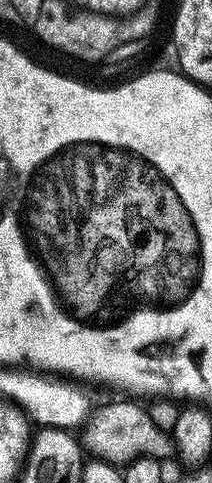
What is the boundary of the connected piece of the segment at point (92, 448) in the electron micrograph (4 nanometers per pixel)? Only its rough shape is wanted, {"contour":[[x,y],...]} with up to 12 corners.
{"contour":[[96,406],[80,434],[85,452],[115,465],[174,446],[148,409]]}

